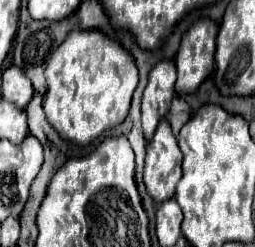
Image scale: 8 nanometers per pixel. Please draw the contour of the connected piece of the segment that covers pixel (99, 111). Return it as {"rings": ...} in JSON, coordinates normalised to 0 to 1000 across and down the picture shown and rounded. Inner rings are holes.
{"rings":[[[286,121],[184,267],[184,494],[239,559],[341,591],[498,478],[537,332],[529,243],[459,162],[412,146],[396,121]]]}

